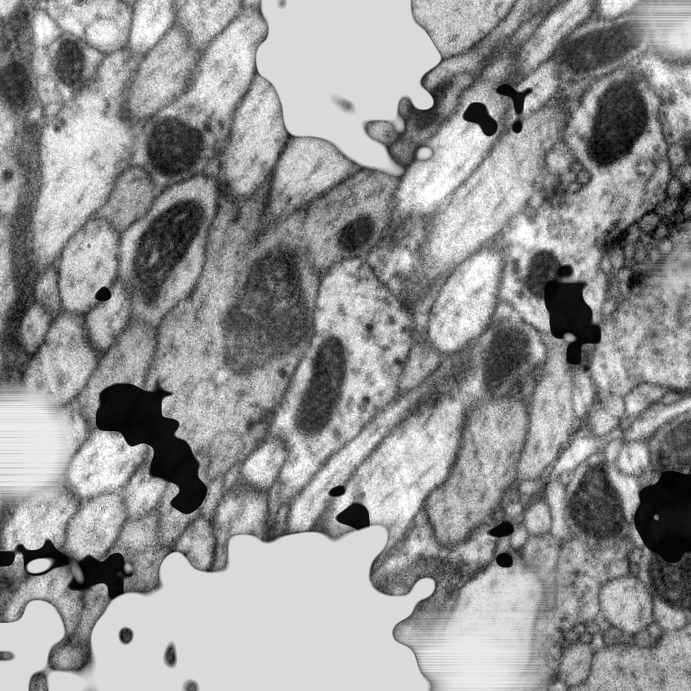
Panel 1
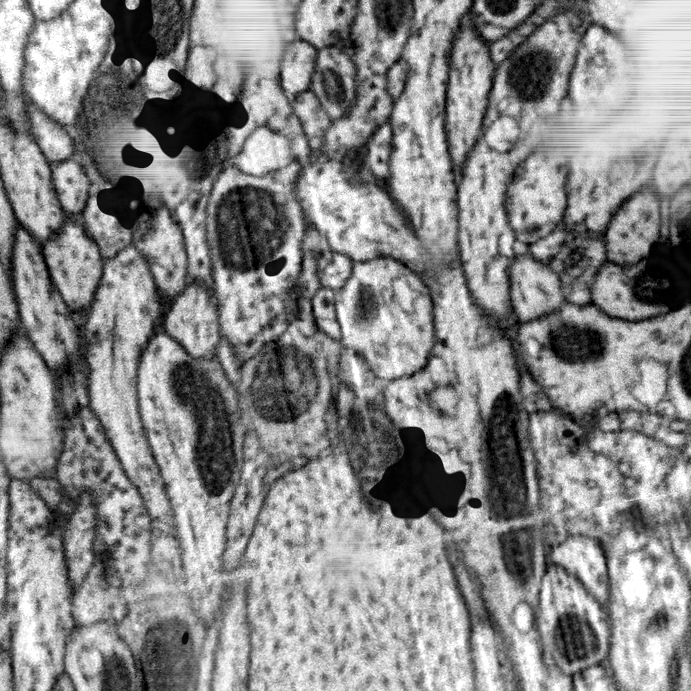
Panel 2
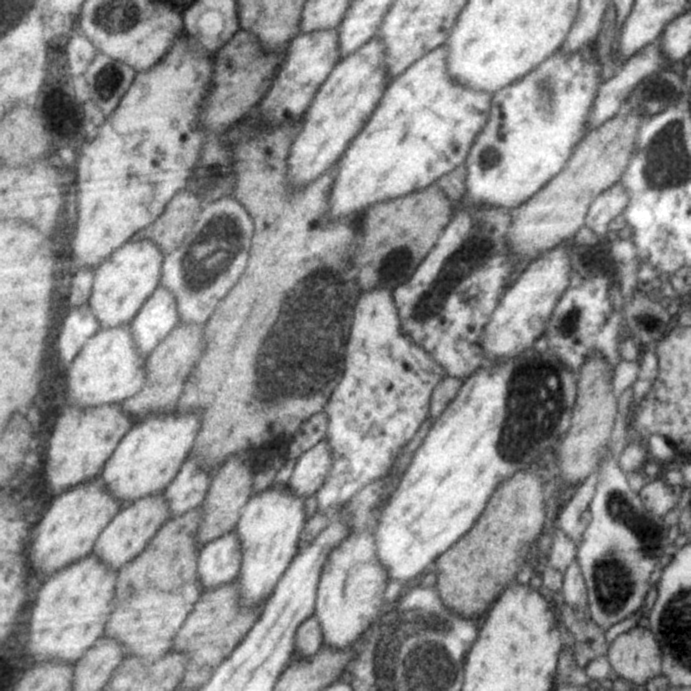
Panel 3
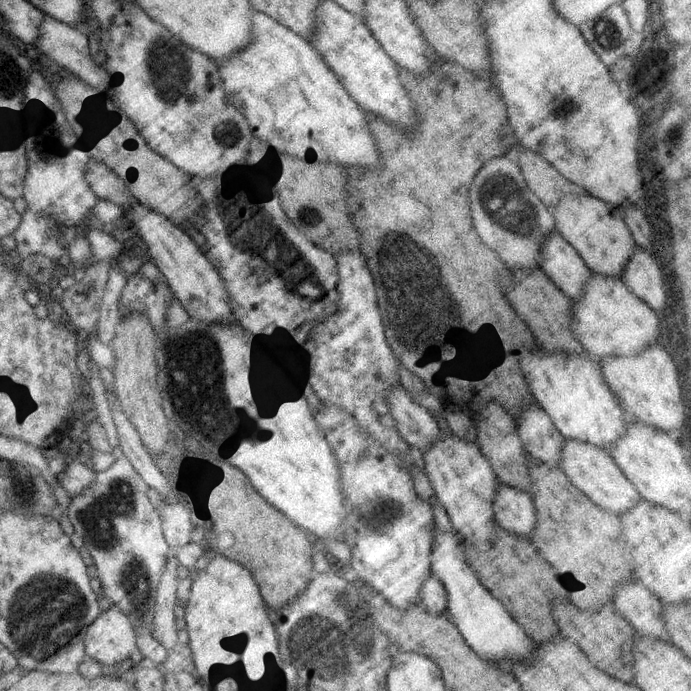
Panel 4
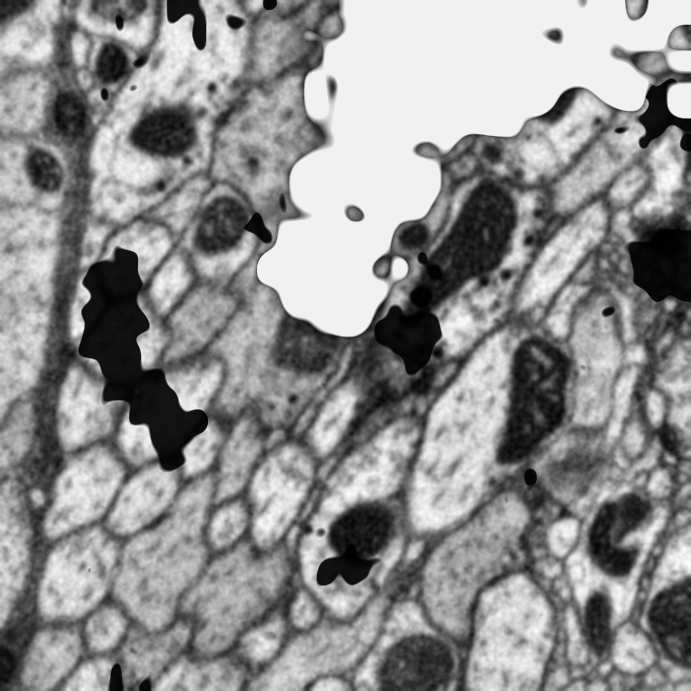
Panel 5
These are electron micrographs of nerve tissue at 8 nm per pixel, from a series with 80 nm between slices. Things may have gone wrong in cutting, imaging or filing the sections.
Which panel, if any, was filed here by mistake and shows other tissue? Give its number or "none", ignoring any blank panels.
2

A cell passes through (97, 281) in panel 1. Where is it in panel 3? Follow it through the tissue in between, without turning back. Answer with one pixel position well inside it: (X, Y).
(125, 280)

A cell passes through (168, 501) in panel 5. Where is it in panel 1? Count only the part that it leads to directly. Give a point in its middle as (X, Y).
(97, 528)

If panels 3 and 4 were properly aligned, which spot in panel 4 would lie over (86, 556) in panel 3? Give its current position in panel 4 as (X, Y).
(655, 511)

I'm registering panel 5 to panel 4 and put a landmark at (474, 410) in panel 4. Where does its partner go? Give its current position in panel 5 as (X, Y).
(256, 438)

